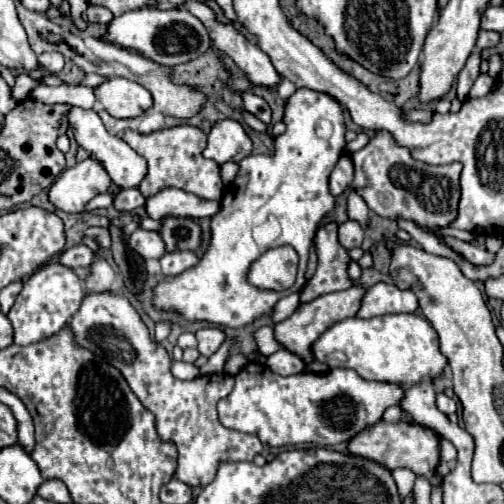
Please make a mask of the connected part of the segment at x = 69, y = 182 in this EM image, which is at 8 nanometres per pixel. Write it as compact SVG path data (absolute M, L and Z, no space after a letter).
M88 157L66 169L50 187L48 197L50 203L62 211L84 211L88 201L98 193L106 193L110 185L112 179L104 165Z

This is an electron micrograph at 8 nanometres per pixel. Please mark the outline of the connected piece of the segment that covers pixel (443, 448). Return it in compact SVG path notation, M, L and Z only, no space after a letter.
M444 437L440 439L440 459L448 461L448 463L454 463L454 459L456 459L454 445L448 439L444 439Z

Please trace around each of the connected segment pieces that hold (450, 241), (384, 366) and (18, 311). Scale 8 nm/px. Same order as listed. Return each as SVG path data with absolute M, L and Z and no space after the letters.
M378 131L366 147L352 153L354 161L354 181L352 187L358 195L366 201L366 205L386 219L410 219L420 227L428 227L436 237L444 239L448 247L460 253L466 261L474 265L490 265L494 261L494 253L488 249L466 243L454 237L444 235L440 229L450 227L452 219L458 217L458 203L460 203L460 163L450 165L426 165L412 159L410 151L396 143L392 133Z
M384 315L372 319L344 319L332 325L312 345L314 357L328 367L354 369L362 379L388 381L404 387L418 385L424 377L440 377L448 365L438 351L434 327L420 315Z
M48 263L42 269L38 269L28 281L24 281L20 295L16 297L16 303L8 313L8 319L14 327L14 343L32 345L56 335L76 313L82 297L84 297L84 291L82 291L80 279L72 269L60 263Z

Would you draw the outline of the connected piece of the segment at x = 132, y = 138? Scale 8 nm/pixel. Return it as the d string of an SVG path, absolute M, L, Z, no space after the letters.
M176 125L176 127L148 133L148 135L138 135L134 131L126 131L124 141L128 141L128 145L148 161L148 177L138 187L144 197L158 193L164 187L178 187L178 189L198 195L200 199L220 201L220 197L224 193L224 183L220 179L220 165L212 159L202 157L202 149L206 145L206 135L198 127Z

